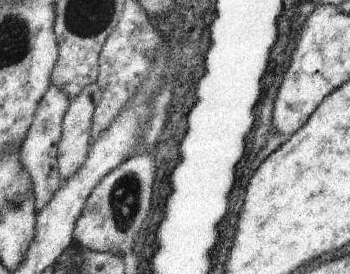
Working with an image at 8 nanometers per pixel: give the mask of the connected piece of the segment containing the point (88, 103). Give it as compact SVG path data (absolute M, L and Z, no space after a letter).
M97 84L88 85L81 96L70 100L59 145L59 171L64 181L83 167L91 149L93 116L101 101Z

